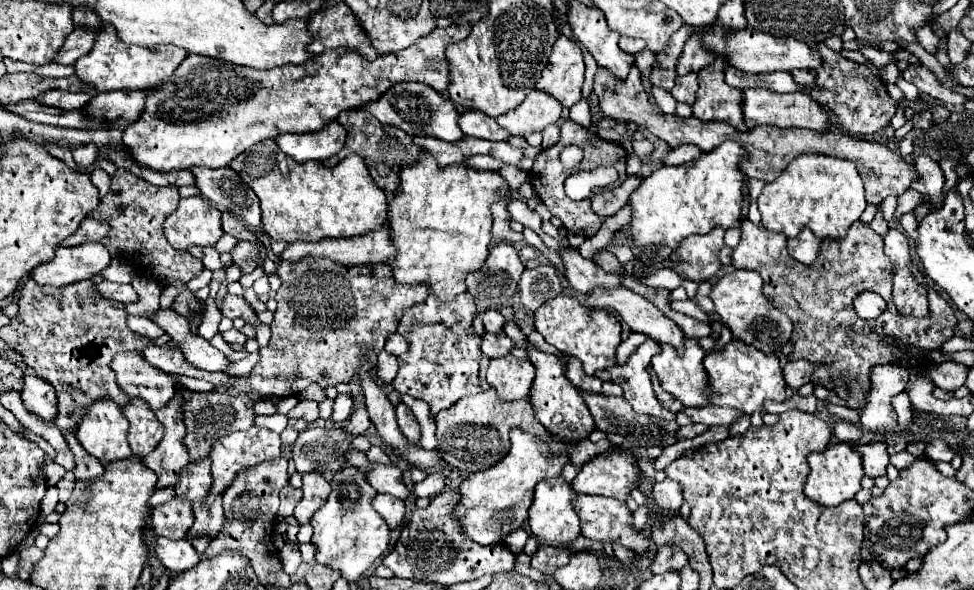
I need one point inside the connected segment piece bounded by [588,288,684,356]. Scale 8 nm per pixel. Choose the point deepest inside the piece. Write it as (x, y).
(639, 314)

